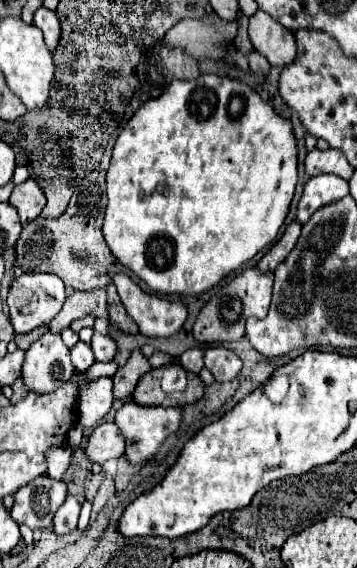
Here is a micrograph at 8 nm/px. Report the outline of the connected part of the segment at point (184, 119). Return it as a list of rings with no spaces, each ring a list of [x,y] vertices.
[[[202,74],[194,80],[174,80],[164,94],[160,94],[158,98],[146,100],[134,112],[134,116],[128,120],[128,124],[122,128],[122,132],[116,138],[110,168],[106,174],[108,206],[106,206],[102,232],[104,232],[106,244],[110,246],[118,262],[128,266],[152,290],[158,290],[162,294],[202,294],[210,290],[214,284],[218,284],[232,270],[252,260],[266,244],[270,244],[276,238],[280,226],[286,220],[286,214],[296,190],[296,182],[298,182],[298,148],[296,148],[296,136],[292,130],[292,124],[290,120],[278,116],[274,106],[270,102],[264,102],[254,88],[250,88],[240,80],[234,80],[228,76],[216,76],[216,74]]]

